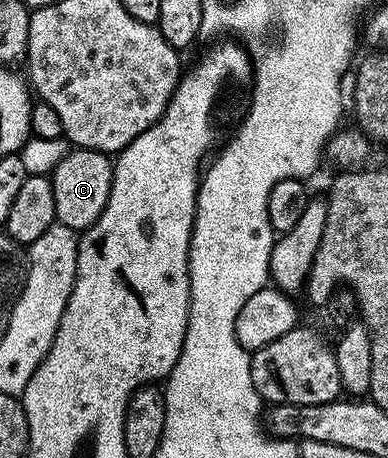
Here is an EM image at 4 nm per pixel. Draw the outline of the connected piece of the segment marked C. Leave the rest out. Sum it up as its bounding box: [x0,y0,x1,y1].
[50,147,113,234]

